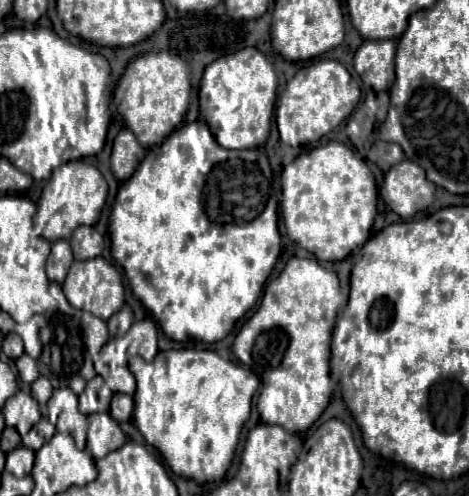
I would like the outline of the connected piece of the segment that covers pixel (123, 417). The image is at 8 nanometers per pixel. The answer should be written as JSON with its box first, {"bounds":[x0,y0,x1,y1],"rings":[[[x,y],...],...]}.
{"bounds":[111,393,133,421],"rings":[[[115,393],[111,401],[111,417],[115,421],[131,421],[133,415],[133,395],[125,393]]]}

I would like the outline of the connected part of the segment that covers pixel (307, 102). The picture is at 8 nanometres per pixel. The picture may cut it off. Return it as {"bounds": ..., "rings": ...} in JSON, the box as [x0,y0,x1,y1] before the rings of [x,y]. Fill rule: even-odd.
{"bounds":[277,59,361,147],"rings":[[[333,59],[317,61],[309,67],[297,71],[297,75],[287,83],[281,99],[277,101],[277,127],[281,133],[281,141],[295,147],[295,133],[297,143],[307,145],[319,141],[331,129],[335,129],[343,119],[351,115],[360,101],[361,92],[357,81],[349,75],[349,71]]]}

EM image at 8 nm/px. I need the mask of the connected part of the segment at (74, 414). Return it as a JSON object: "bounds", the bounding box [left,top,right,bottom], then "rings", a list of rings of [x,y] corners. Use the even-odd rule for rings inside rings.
{"bounds":[47,389,87,449],"rings":[[[57,389],[47,405],[47,417],[57,431],[69,431],[79,449],[85,449],[87,417],[77,409],[77,395],[71,389]]]}

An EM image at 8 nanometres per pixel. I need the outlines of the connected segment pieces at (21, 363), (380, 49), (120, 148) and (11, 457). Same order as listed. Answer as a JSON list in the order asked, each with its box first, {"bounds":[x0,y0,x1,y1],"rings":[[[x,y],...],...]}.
[{"bounds":[15,353,39,383],"rings":[[[25,353],[21,355],[17,361],[15,361],[17,369],[19,369],[19,377],[23,383],[33,383],[37,377],[39,377],[39,371],[37,371],[37,363]]]},{"bounds":[355,41,395,91],"rings":[[[365,41],[355,53],[355,71],[365,87],[387,91],[395,81],[395,41]]]},{"bounds":[109,129,145,181],"rings":[[[123,129],[113,143],[113,153],[109,159],[111,171],[119,181],[127,181],[133,171],[137,169],[137,165],[141,163],[141,159],[145,157],[145,149],[139,145],[139,141],[135,139],[135,135],[129,129]]]},{"bounds":[5,447,35,477],"rings":[[[17,447],[7,455],[7,465],[5,469],[17,477],[25,477],[31,473],[33,469],[33,461],[35,461],[35,451],[29,447]]]}]

